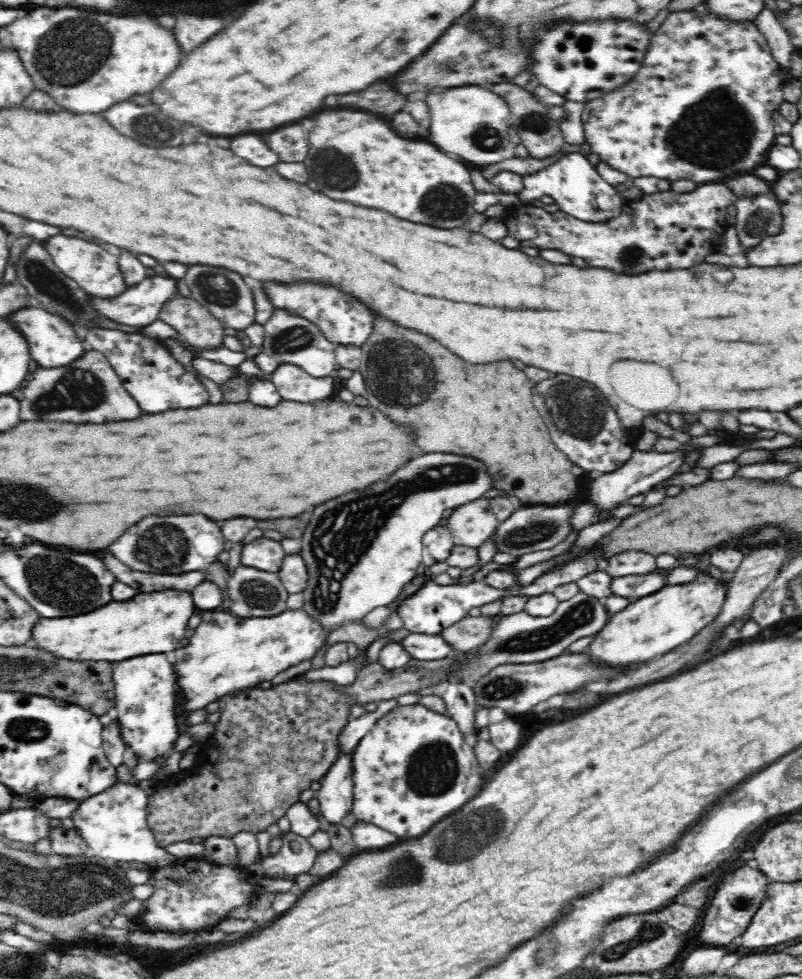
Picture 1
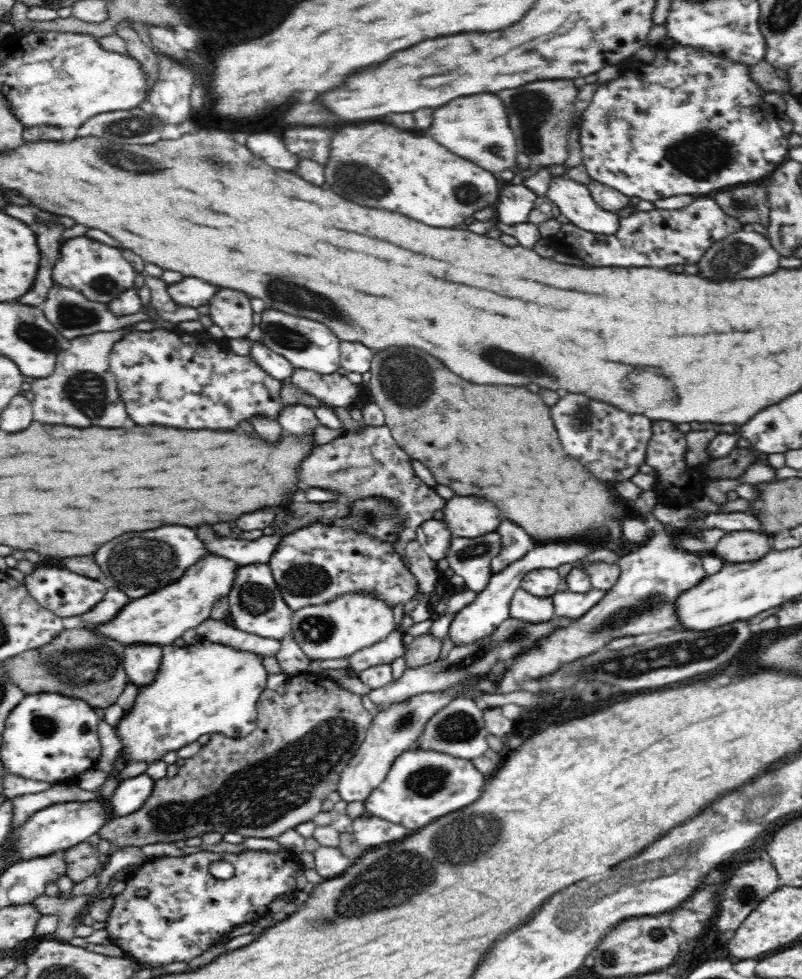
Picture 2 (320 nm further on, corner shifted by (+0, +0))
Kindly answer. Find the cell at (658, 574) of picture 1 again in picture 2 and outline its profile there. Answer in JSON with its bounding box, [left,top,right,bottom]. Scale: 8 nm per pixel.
[554,587,607,618]

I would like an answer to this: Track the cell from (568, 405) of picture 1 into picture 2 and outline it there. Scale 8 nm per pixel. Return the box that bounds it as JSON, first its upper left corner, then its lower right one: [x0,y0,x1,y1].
[550,392,654,482]

